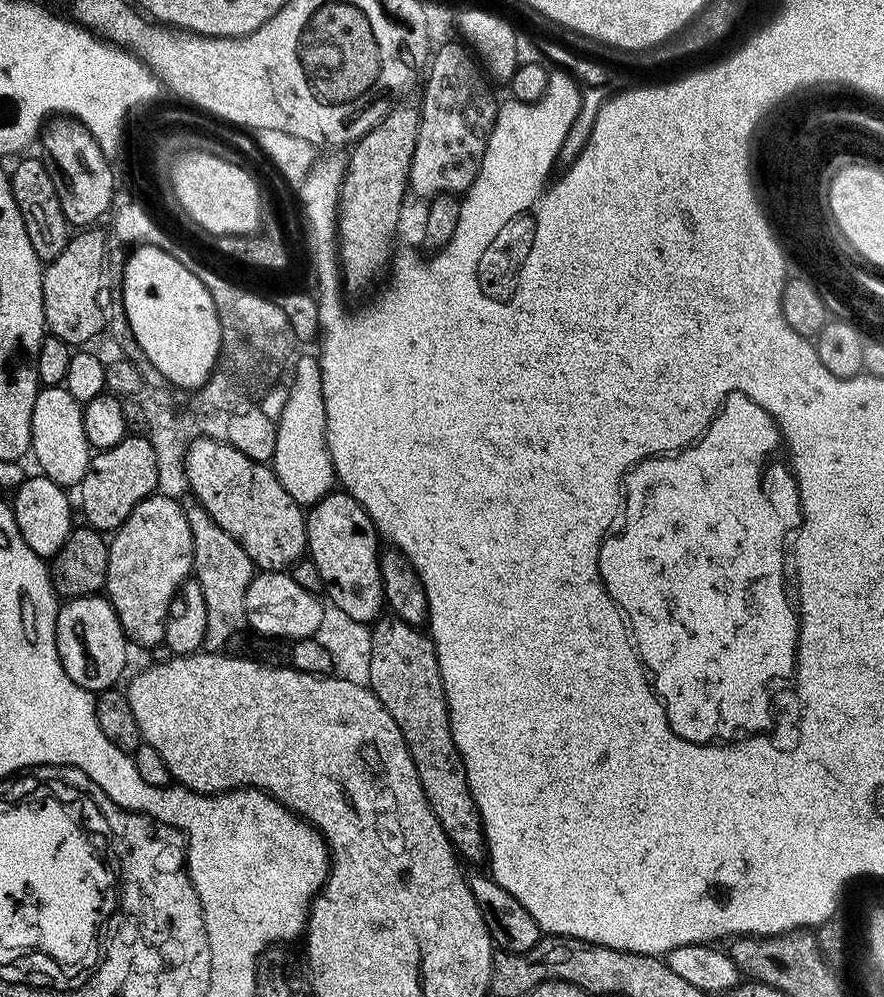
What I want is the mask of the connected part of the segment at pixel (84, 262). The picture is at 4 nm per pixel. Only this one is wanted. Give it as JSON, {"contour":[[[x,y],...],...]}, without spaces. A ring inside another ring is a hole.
{"contour":[[[89,226],[77,231],[75,235],[69,239],[66,250],[62,250],[62,254],[58,254],[58,258],[47,261],[42,268],[44,273],[44,277],[42,278],[42,306],[44,307],[45,329],[47,329],[51,335],[62,338],[62,342],[73,346],[82,346],[88,339],[104,331],[102,310],[98,306],[98,302],[100,301],[98,298],[98,290],[100,289],[102,274],[104,273],[106,236],[103,231],[100,233],[98,229],[99,227]]]}

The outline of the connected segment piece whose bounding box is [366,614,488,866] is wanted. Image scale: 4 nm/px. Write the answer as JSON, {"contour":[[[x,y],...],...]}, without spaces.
{"contour":[[[391,614],[381,615],[370,629],[373,638],[373,653],[370,657],[367,687],[372,689],[378,702],[382,702],[382,706],[386,706],[390,718],[394,718],[394,722],[398,722],[398,730],[402,730],[404,741],[410,750],[410,758],[418,770],[418,782],[422,782],[426,802],[430,806],[430,810],[434,810],[434,818],[438,818],[438,822],[453,848],[465,861],[468,859],[472,866],[483,865],[488,847],[484,841],[482,818],[478,814],[474,794],[468,785],[462,754],[458,754],[458,746],[454,746],[452,727],[448,717],[448,703],[438,670],[436,647],[432,645],[431,635],[427,631],[421,630],[417,625],[407,624]]]}

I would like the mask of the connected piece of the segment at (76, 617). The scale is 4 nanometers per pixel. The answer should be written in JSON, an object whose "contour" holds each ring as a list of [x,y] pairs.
{"contour":[[[103,595],[73,596],[59,605],[56,613],[56,645],[58,658],[78,686],[99,694],[115,688],[128,664],[130,641],[124,635],[112,604]]]}

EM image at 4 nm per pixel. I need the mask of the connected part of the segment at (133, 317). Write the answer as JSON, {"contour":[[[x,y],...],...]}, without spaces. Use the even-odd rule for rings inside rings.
{"contour":[[[140,246],[136,252],[127,257],[122,265],[122,316],[134,330],[134,338],[146,358],[164,375],[169,385],[177,384],[180,388],[195,390],[208,381],[216,365],[220,353],[220,323],[214,310],[214,298],[210,298],[210,290],[198,282],[198,278],[178,258],[166,254],[161,248]]]}

